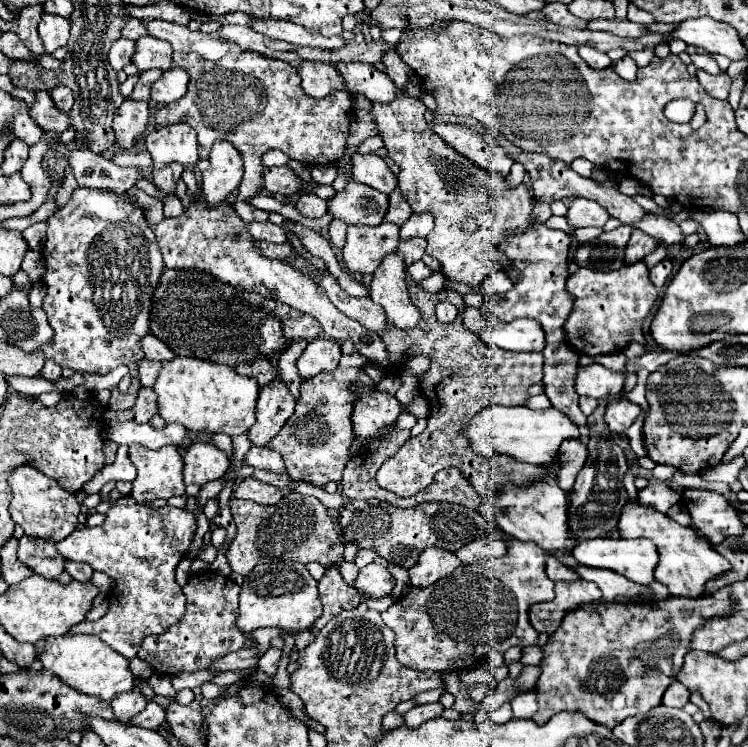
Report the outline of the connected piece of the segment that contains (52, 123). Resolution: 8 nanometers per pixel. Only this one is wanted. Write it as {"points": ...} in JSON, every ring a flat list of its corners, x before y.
{"points":[[36,90,36,100,32,104,32,116,36,116,36,122,44,128,44,130,54,130,54,132,64,132,66,128,70,128,70,116,68,112,62,112,52,96,50,90]]}

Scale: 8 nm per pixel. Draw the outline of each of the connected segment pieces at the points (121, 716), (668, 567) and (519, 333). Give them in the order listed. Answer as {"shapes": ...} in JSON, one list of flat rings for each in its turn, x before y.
{"shapes":[[[134,688,132,692,124,692,124,696,118,696,116,700,112,700,112,710,114,710,114,716,118,722,122,724,128,724,130,726,130,720,134,716,138,716,144,708,146,708,146,698,140,694,138,688]],[[634,500,626,502,618,520,618,532,622,538,648,538,658,546,660,562,654,570,654,578,668,586,672,596,684,596,684,598,698,598,702,596,704,584,712,580,716,574,722,574,730,570,728,560,714,550,714,546,696,534,690,526,680,526,672,518,668,518,664,512,658,512,654,508,646,508]],[[520,318,508,324,498,322,482,330,478,336,490,346,510,352,540,352,540,348,544,348,544,332,540,332,536,320]]]}

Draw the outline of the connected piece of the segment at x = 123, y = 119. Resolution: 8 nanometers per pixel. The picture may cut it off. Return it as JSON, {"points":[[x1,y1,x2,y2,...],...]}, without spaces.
{"points":[[124,100,124,104,114,114,114,132,116,132,116,148,130,150,138,144,138,138,144,136,150,112,146,102]]}

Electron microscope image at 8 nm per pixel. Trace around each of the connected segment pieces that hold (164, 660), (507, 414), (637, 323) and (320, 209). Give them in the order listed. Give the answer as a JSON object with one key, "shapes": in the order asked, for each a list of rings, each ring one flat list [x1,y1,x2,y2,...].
{"shapes":[[[206,570,192,574,188,582,182,586,182,592,188,604,188,612,184,620,168,628,168,632,164,634,146,636,142,646,138,648,138,658,146,660,156,672,168,676,212,668,212,664,218,658,226,656,232,650,242,648,246,642,246,636,236,626,240,586,234,580,214,570]],[[486,406,464,426,462,434,478,456,490,456,490,452,496,452,526,464,548,464,548,460,558,454,562,440,580,438,578,426,574,426,568,416,554,406,546,410,528,410,524,406]],[[644,262,622,266,620,270,612,272,578,268,574,274,570,274,566,290,576,298,564,324,564,338,572,350,578,354,598,356,620,352,630,340,644,344,642,322,658,298,658,290,650,282]],[[302,194,296,202,296,210,306,218,320,218,326,214,326,202,314,194]]]}

